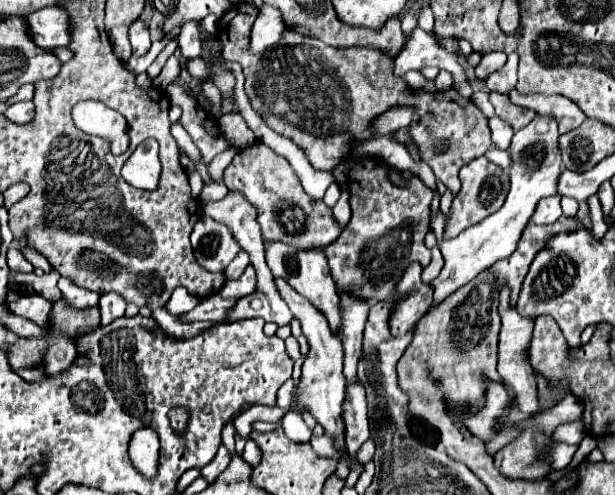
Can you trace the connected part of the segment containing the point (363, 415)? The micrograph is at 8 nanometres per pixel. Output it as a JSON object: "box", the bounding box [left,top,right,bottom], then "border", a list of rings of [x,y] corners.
{"box":[343,383,371,457],"border":[[[347,383],[347,401],[343,403],[343,425],[345,425],[345,445],[353,457],[359,447],[371,437],[367,401],[363,383]]]}

